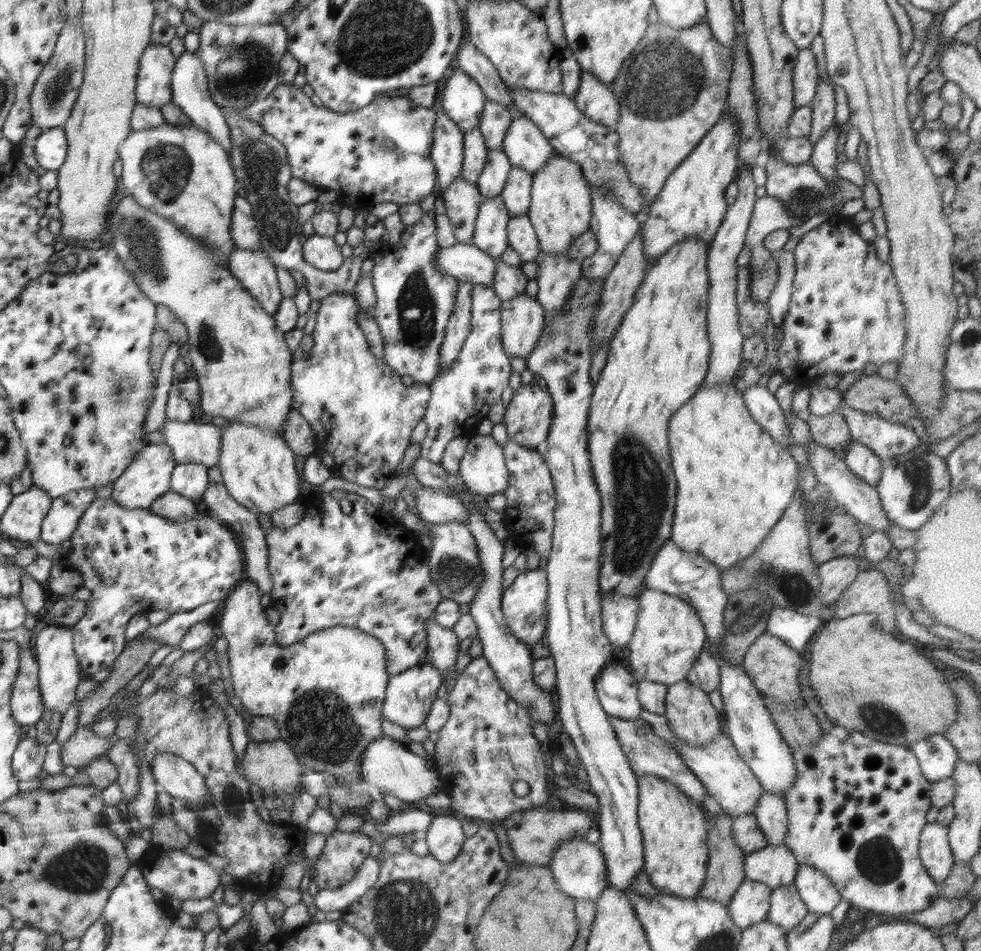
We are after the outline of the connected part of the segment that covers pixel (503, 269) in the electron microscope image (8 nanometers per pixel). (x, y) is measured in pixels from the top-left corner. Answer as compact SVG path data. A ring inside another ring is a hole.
M494 258L496 272L491 291L498 295L501 301L516 298L525 292L529 278L524 275L520 266L511 266L499 258Z

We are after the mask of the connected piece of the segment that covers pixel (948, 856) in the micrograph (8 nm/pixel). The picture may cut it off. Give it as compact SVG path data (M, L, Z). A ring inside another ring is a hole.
M934 821L922 829L919 838L919 857L928 874L939 885L947 879L955 863L947 832L947 826Z

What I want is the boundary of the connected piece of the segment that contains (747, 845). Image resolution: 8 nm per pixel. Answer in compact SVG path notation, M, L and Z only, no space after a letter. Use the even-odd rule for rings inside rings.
M753 814L734 817L731 835L745 856L757 850L760 851L767 845L767 838L759 829L759 824Z

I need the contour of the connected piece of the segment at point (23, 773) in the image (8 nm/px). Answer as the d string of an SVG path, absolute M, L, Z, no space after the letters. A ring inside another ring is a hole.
M24 737L15 749L11 764L19 780L34 779L43 769L47 745L34 737Z

